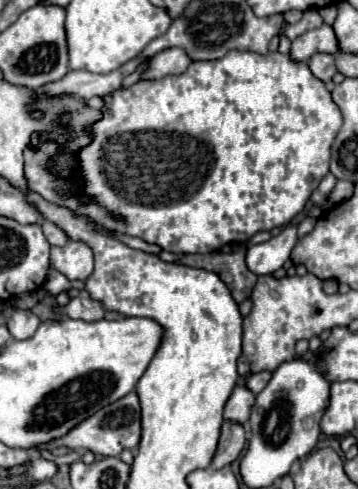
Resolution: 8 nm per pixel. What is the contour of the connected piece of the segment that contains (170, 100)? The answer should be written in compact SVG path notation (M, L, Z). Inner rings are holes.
M228 52L224 58L218 60L204 60L204 62L192 62L190 68L180 76L164 76L160 80L140 80L128 88L118 88L112 94L102 96L102 118L96 120L92 126L86 128L86 134L92 136L92 142L82 146L78 150L78 166L72 168L72 174L68 178L54 172L54 166L50 164L52 158L56 158L64 148L56 140L40 140L40 132L34 132L30 138L30 146L24 152L24 172L28 190L40 194L44 200L64 206L80 216L90 218L102 228L122 232L128 236L138 236L148 244L158 244L162 250L174 252L174 254L206 254L216 252L228 244L244 244L248 242L256 232L260 230L272 230L274 226L288 224L298 212L304 210L310 192L318 186L318 180L328 174L330 164L330 144L334 142L334 136L338 128L342 126L342 112L332 102L330 92L318 80L306 62L292 62L288 54L280 52L268 52L266 56L258 56L256 52ZM88 196L90 202L82 202L80 198Z

